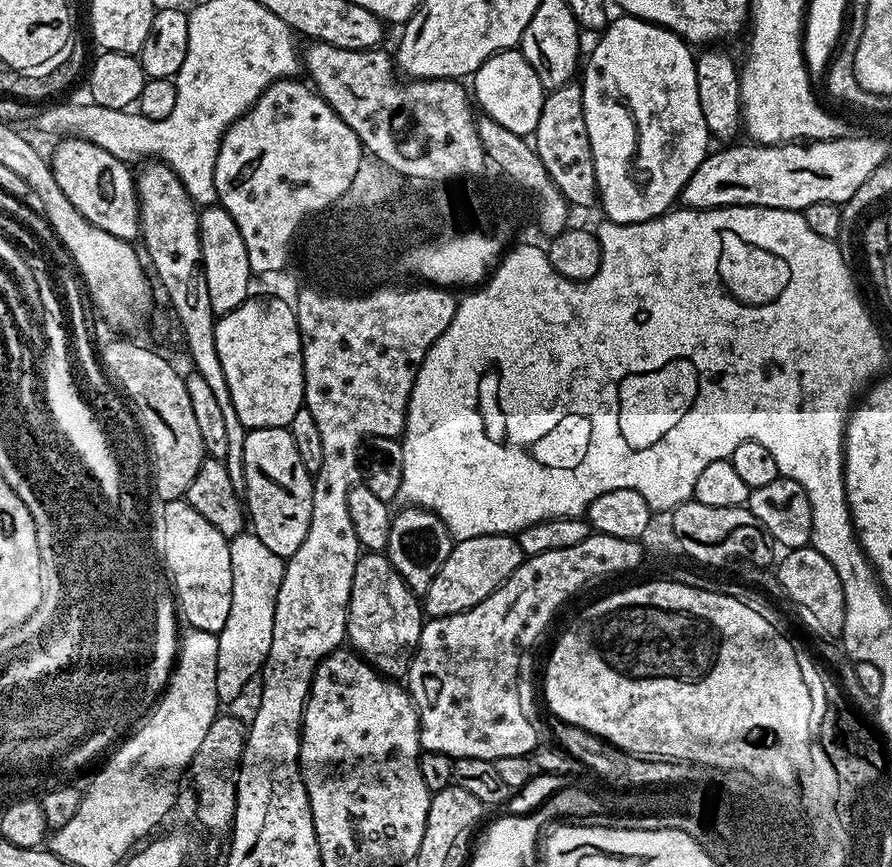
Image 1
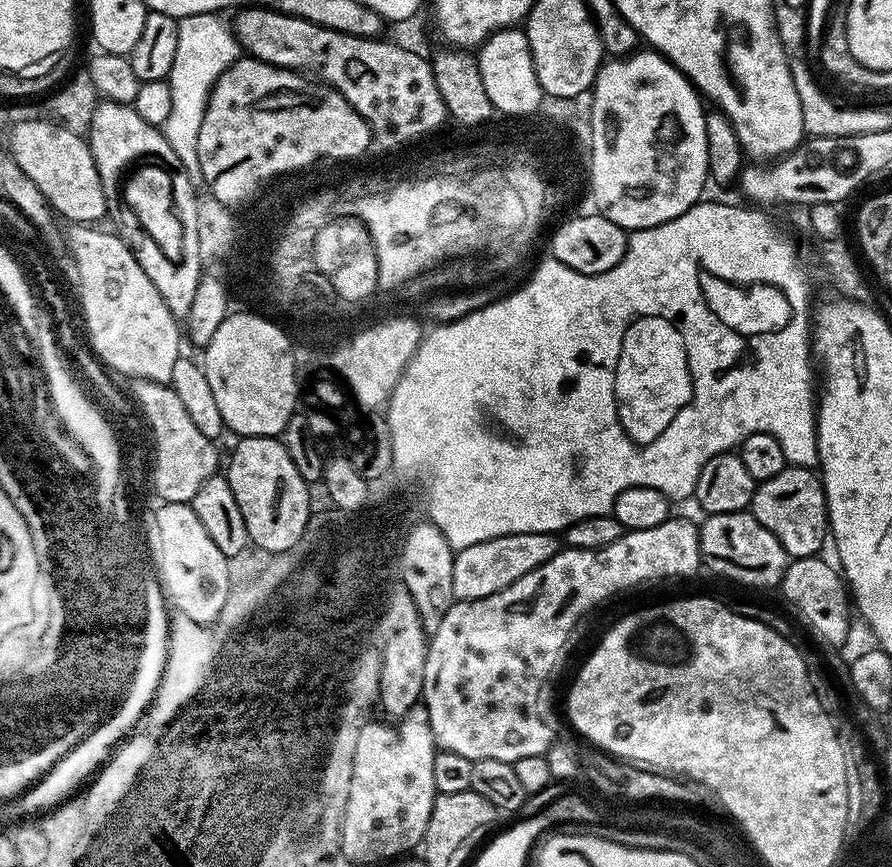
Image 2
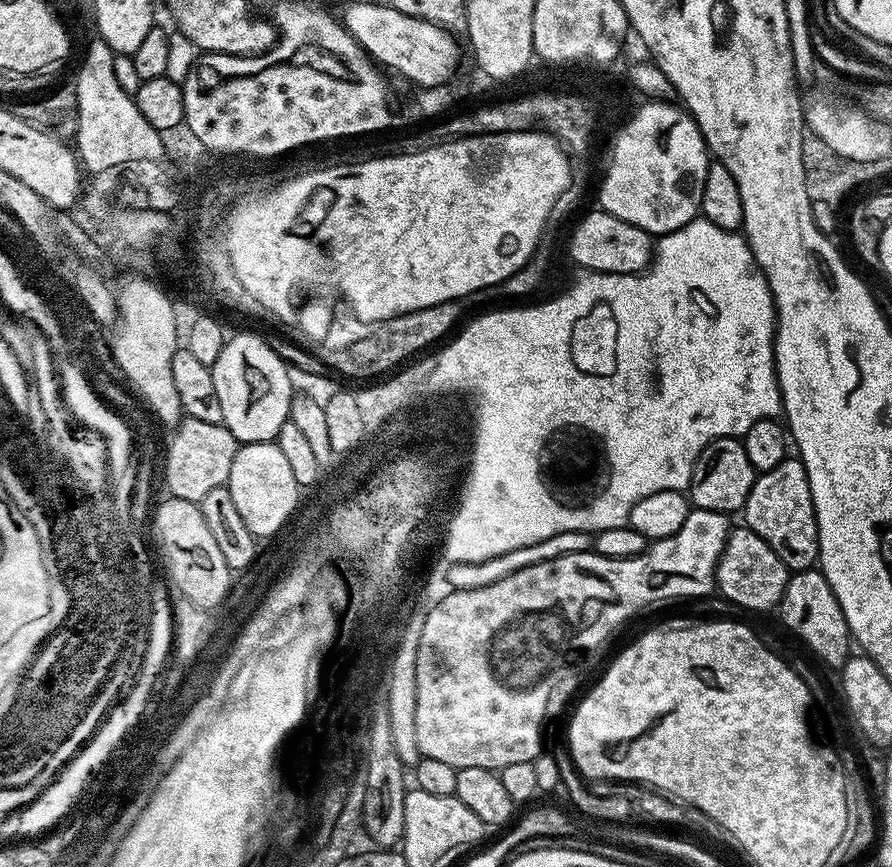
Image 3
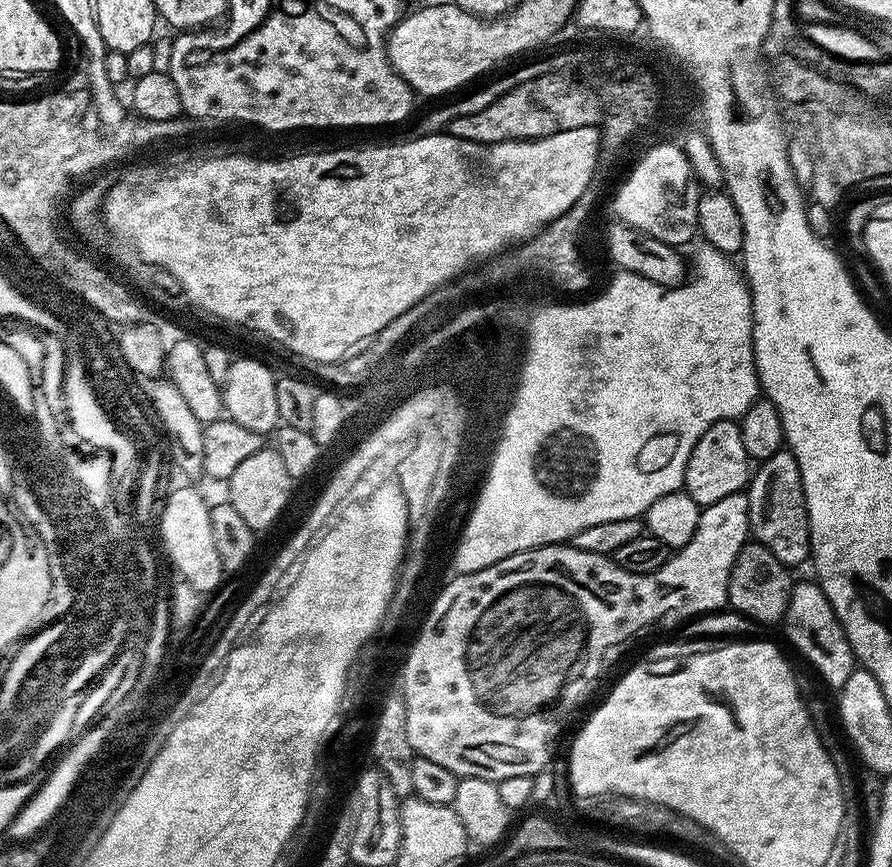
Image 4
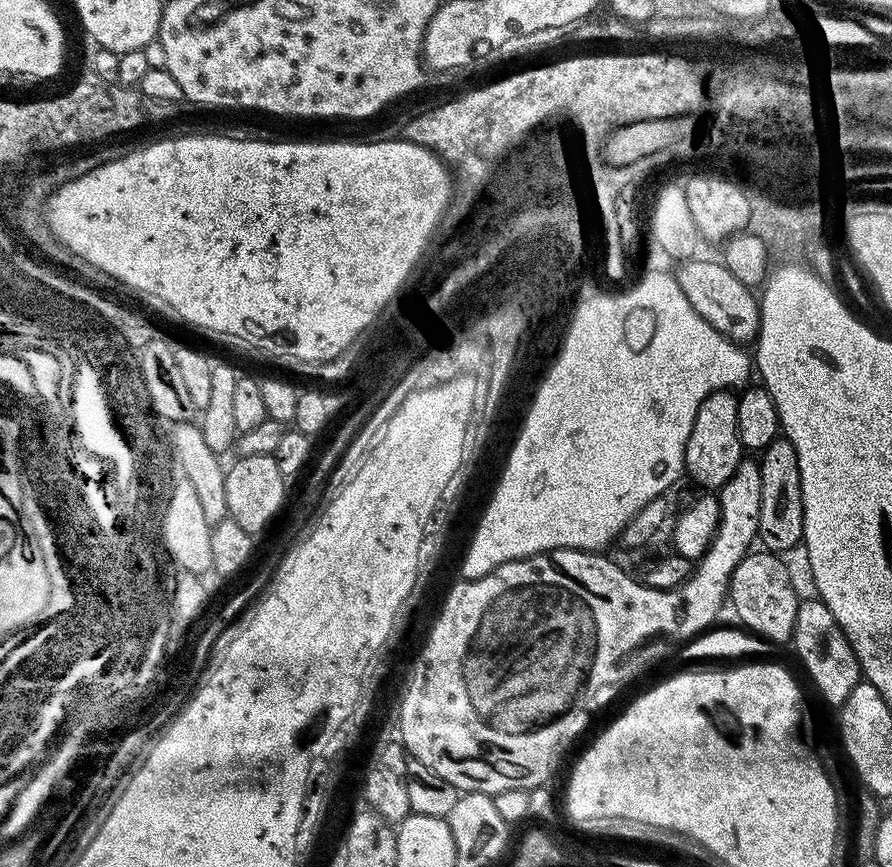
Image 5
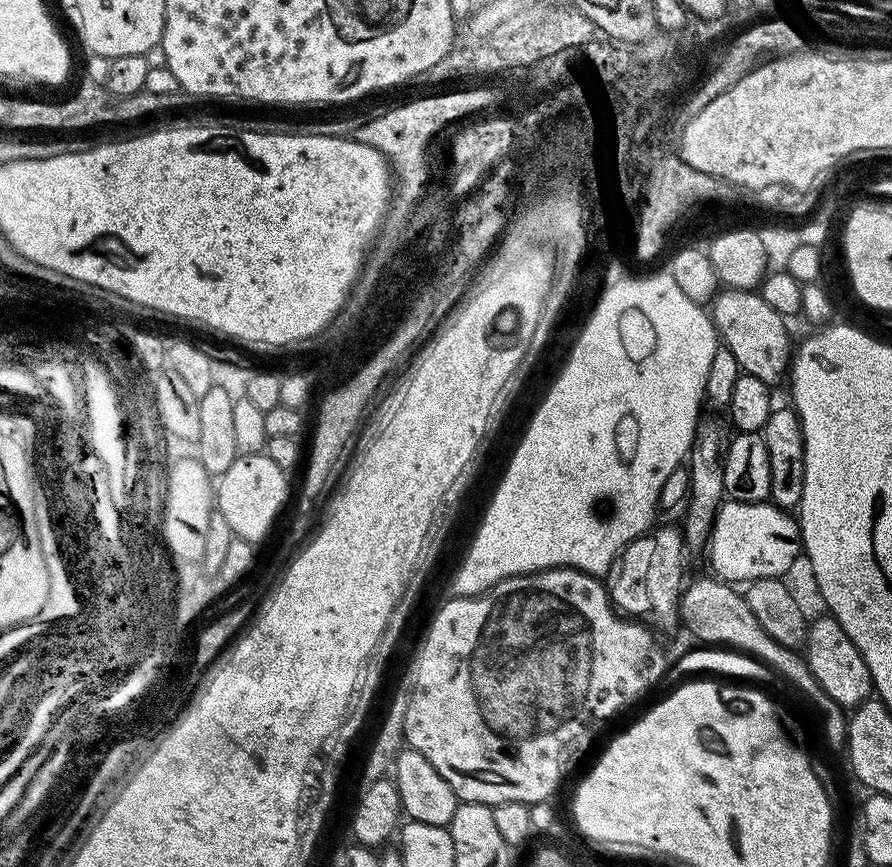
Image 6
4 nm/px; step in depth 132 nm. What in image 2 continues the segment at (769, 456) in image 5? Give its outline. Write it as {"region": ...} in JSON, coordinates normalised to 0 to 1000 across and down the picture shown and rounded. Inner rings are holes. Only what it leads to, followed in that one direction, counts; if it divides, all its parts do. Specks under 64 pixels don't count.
{"region":[[[885,537],[877,542],[877,547],[868,547],[868,551],[851,555],[841,589],[859,611],[863,611],[863,616],[868,616],[868,621],[872,621],[872,625],[877,625],[885,642],[893,646],[916,640],[929,622],[924,558],[909,540]]]}

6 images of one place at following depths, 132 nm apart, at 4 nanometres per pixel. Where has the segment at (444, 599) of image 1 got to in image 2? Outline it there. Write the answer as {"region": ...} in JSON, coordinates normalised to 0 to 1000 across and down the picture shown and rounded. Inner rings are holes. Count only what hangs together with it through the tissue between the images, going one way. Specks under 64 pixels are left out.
{"region":[[[591,614],[590,616],[567,616],[558,621],[549,621],[545,625],[531,625],[531,630],[515,633],[508,640],[509,648],[509,685],[508,693],[539,692],[549,685],[558,685],[558,681],[567,681],[581,667],[594,662],[594,657],[603,657],[608,648],[617,648],[621,639],[629,636],[630,623],[621,614]]]}

